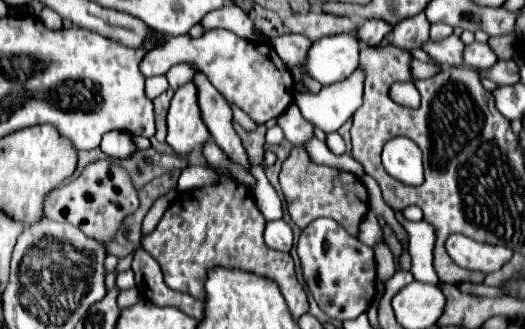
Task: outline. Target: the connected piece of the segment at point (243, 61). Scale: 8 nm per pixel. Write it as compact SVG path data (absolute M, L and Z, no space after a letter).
M221 28L205 32L195 40L189 36L171 36L161 48L151 50L143 58L141 72L146 78L165 75L171 66L189 60L201 66L201 72L225 96L225 100L237 104L257 124L265 124L267 120L281 116L293 102L295 82L289 68L277 56L275 48L263 42L245 42L243 38L237 38L229 30Z

